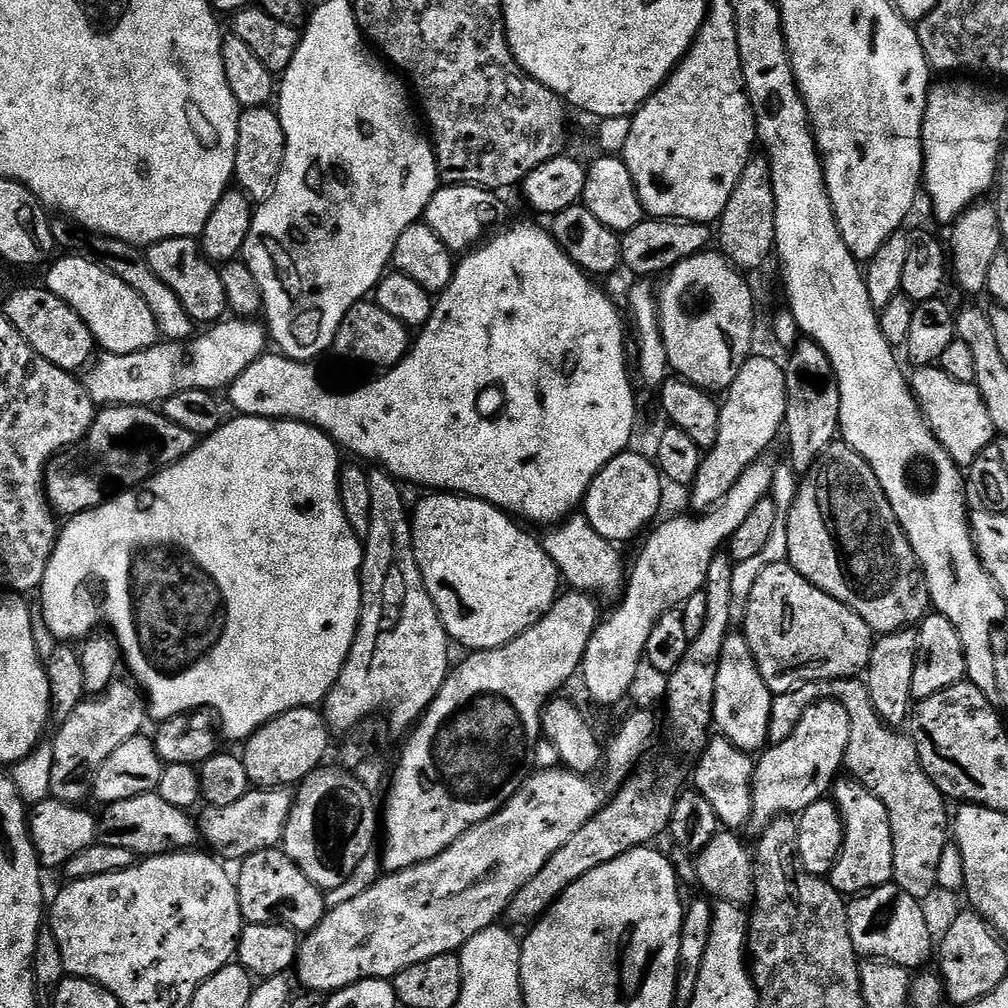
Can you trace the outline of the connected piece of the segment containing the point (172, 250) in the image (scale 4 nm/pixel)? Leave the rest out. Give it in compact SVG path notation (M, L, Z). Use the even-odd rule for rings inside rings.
M193 237L166 238L157 244L147 245L146 259L150 270L154 270L154 274L158 274L158 278L174 292L193 322L211 326L225 319L228 303L226 292L222 290L220 268L201 252L199 243Z

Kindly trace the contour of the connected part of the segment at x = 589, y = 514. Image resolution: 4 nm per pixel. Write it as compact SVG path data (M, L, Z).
M632 451L619 452L594 478L594 482L590 482L582 505L582 515L588 519L590 526L598 530L602 538L613 542L632 540L640 531L643 533L657 519L655 516L659 514L660 503L664 500L666 484L659 468L649 457L647 460Z

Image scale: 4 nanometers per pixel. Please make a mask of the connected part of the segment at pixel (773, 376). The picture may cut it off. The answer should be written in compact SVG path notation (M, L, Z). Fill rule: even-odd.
M749 355L738 370L732 385L726 389L724 398L720 404L718 438L714 446L703 453L698 474L690 485L692 504L696 510L707 510L724 498L730 492L730 486L738 482L744 471L765 455L764 451L775 442L776 435L778 437L781 435L786 418L786 378L783 367L764 356Z

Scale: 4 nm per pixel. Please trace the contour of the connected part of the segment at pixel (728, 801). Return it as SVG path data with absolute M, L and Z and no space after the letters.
M716 734L709 739L695 764L695 791L700 792L710 806L714 806L721 825L728 830L740 830L743 824L747 825L752 818L752 776L756 773L753 757L738 750L738 746L730 743L725 736Z

